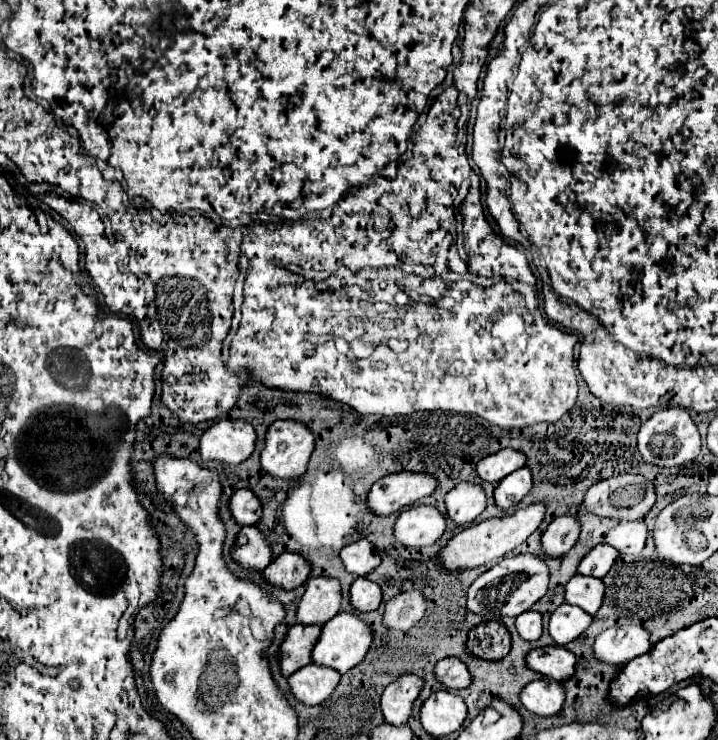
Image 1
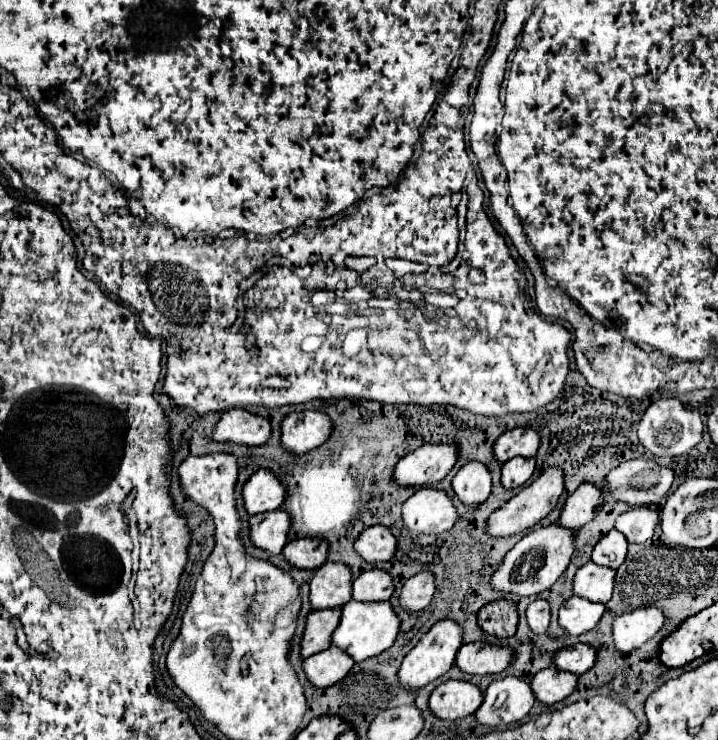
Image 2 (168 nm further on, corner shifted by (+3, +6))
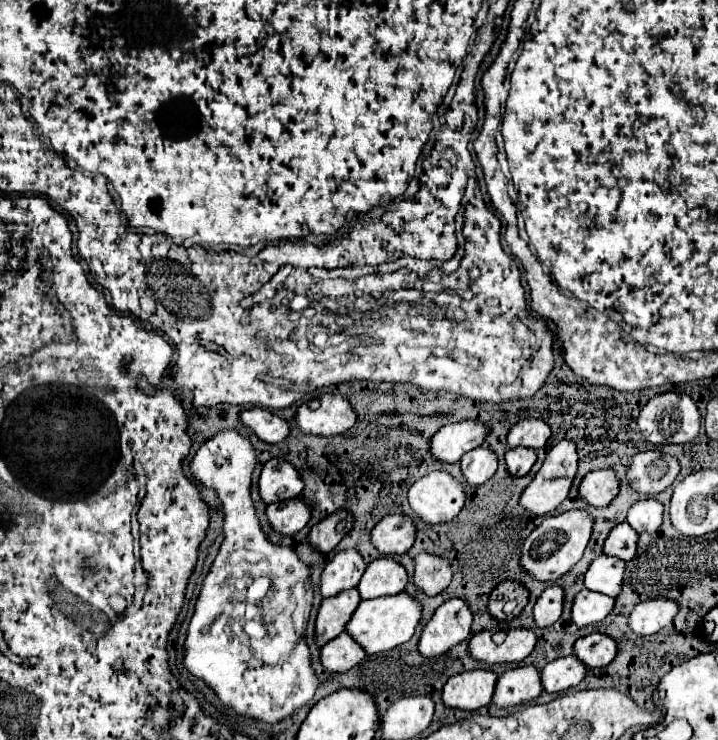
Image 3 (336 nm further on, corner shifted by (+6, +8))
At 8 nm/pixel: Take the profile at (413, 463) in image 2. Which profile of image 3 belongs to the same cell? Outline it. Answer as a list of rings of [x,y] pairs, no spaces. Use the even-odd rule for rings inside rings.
[[[465,419],[451,423],[435,433],[431,439],[431,453],[445,463],[457,463],[467,451],[479,447],[487,435],[489,429],[485,429],[481,421]]]

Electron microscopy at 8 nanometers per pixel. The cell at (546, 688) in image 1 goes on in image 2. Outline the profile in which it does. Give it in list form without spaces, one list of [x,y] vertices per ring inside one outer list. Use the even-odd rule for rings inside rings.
[[[548,667],[532,677],[530,687],[540,703],[554,705],[566,699],[576,689],[576,681],[578,681],[576,675],[568,671],[558,671],[556,667]]]

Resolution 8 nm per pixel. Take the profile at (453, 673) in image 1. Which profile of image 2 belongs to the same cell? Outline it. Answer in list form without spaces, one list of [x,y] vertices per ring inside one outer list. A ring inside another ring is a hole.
[[[484,643],[462,645],[456,653],[456,667],[466,675],[486,675],[504,671],[514,659],[512,649],[492,647]]]

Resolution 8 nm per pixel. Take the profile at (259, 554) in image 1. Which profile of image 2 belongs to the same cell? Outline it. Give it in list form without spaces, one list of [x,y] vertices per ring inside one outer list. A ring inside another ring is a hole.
[[[284,511],[258,513],[248,519],[250,541],[256,549],[278,555],[286,545],[286,535],[290,529],[290,517]]]

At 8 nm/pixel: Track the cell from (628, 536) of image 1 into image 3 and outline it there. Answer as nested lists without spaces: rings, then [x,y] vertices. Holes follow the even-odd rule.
[[[645,497],[629,509],[627,523],[637,533],[655,533],[663,523],[663,511],[663,503],[659,503],[655,497]]]

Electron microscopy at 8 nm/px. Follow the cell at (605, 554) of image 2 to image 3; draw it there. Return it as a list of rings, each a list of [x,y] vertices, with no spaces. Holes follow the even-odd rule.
[[[629,523],[615,525],[613,531],[609,533],[607,541],[605,541],[603,553],[611,555],[611,557],[619,557],[623,561],[629,561],[635,555],[637,539],[639,539],[639,535],[637,535],[637,531]]]

